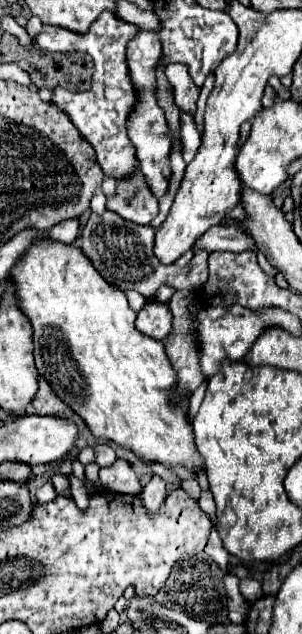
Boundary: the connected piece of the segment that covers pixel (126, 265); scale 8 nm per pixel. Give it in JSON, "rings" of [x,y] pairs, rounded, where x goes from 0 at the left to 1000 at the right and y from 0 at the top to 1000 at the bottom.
{"rings":[[[348,331],[334,341],[321,338],[295,341],[275,360],[275,369],[268,369],[268,394],[301,410],[301,416],[334,435],[368,451],[407,461],[454,457],[480,470],[507,470],[520,454],[533,448],[553,448],[573,457],[632,457],[659,464],[692,435],[692,423],[685,423],[692,397],[652,394],[626,420],[606,420],[606,423],[599,420],[533,420],[533,413],[520,416],[520,407],[500,394],[500,369],[513,369],[500,356],[460,356],[440,350],[414,350],[407,344],[394,344],[394,338]]]}

